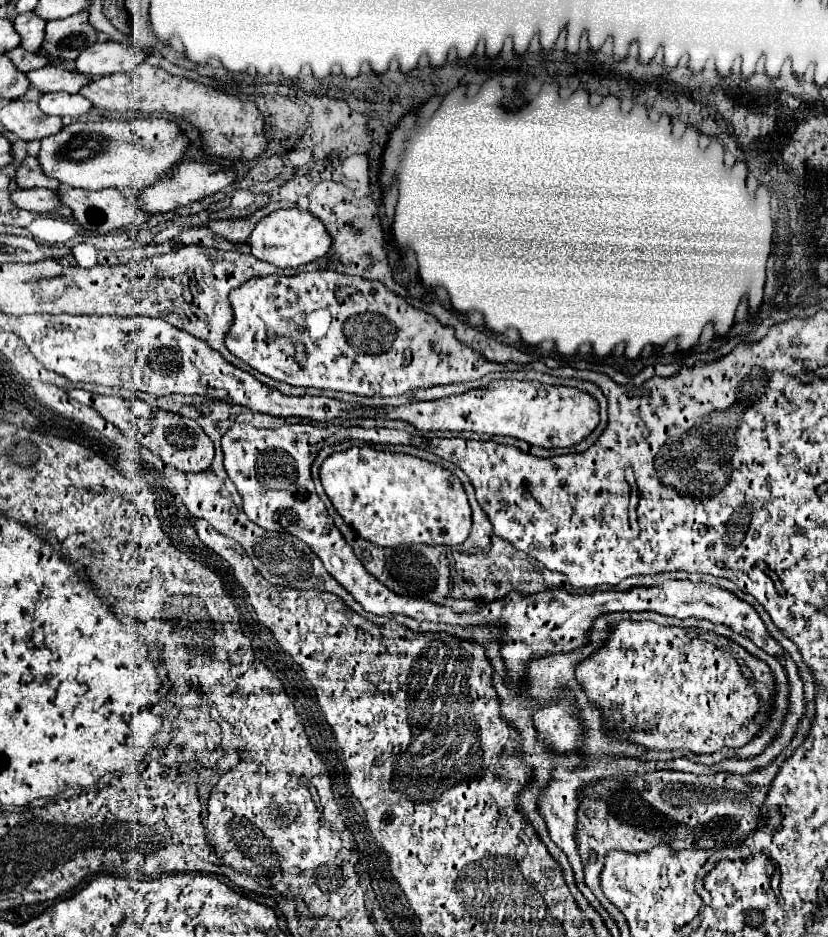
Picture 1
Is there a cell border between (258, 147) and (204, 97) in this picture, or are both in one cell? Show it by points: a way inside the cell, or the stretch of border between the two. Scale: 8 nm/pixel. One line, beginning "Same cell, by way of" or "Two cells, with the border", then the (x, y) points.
Same cell, by way of (253, 142), (246, 129)

